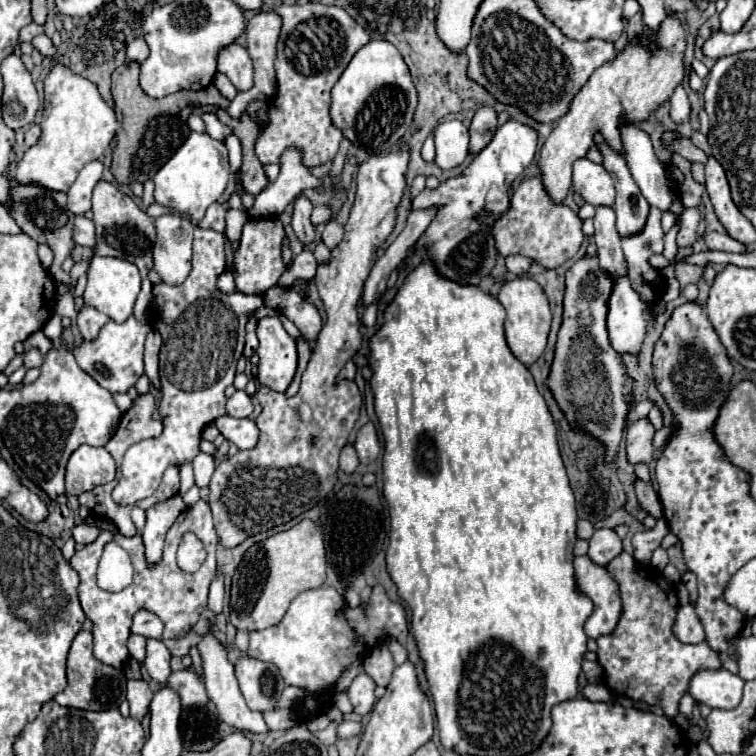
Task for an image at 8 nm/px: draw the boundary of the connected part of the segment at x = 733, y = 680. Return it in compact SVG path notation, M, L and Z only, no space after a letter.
M725 668L699 670L689 682L689 694L709 708L735 708L741 702L743 680Z

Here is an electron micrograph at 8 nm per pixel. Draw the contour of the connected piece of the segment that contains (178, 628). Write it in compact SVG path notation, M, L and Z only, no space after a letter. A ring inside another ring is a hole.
M205 500L195 502L193 506L189 506L171 526L167 538L165 538L165 548L163 548L163 558L159 564L151 566L145 560L145 548L140 535L136 534L133 538L125 538L119 532L111 532L111 530L103 530L99 534L99 538L87 546L83 546L79 552L73 554L71 558L71 566L77 570L79 574L79 602L81 608L85 612L85 616L93 622L93 654L97 660L101 660L103 664L109 664L117 670L123 668L125 660L129 658L127 654L127 638L131 634L131 622L133 622L133 614L141 608L147 608L151 612L155 612L163 624L165 624L165 632L163 632L163 640L165 638L183 638L199 620L201 612L207 610L207 594L209 594L209 584L215 578L217 570L215 570L215 546L217 546L217 534L213 528L213 520L211 520L211 510L207 506ZM185 532L193 532L207 550L207 558L201 564L201 568L193 574L179 570L177 560L175 560L175 552L177 546L183 538ZM107 542L115 542L121 548L125 548L131 556L133 568L135 568L135 576L131 586L127 586L125 590L113 594L113 592L105 592L97 586L95 580L95 572L97 572L97 564L103 552L103 546Z

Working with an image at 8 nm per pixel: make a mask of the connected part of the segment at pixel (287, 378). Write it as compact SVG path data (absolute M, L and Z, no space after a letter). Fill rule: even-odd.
M279 316L257 322L259 372L257 382L275 392L285 392L297 370L297 342L287 334Z

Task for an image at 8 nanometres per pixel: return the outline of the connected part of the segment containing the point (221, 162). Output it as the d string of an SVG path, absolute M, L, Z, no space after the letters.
M191 132L173 158L169 158L169 162L165 162L165 166L161 166L161 170L157 170L153 176L155 202L169 210L185 212L193 218L193 222L199 222L205 216L209 204L213 204L223 194L229 182L229 174L225 144L213 140L209 134Z

